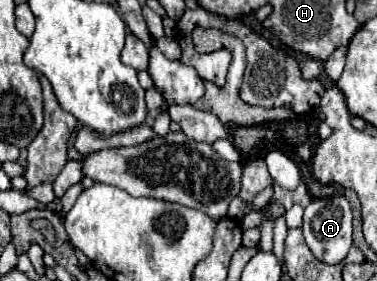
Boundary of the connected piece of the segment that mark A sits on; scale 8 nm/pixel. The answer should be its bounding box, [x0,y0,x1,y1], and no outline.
[303,197,353,263]

